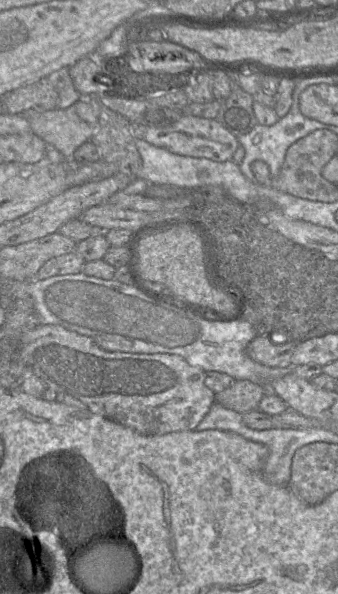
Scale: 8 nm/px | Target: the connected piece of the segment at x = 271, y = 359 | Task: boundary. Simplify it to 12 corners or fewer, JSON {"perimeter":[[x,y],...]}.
{"perimeter":[[257,335],[246,347],[255,362],[291,368],[297,342],[273,343]]}

